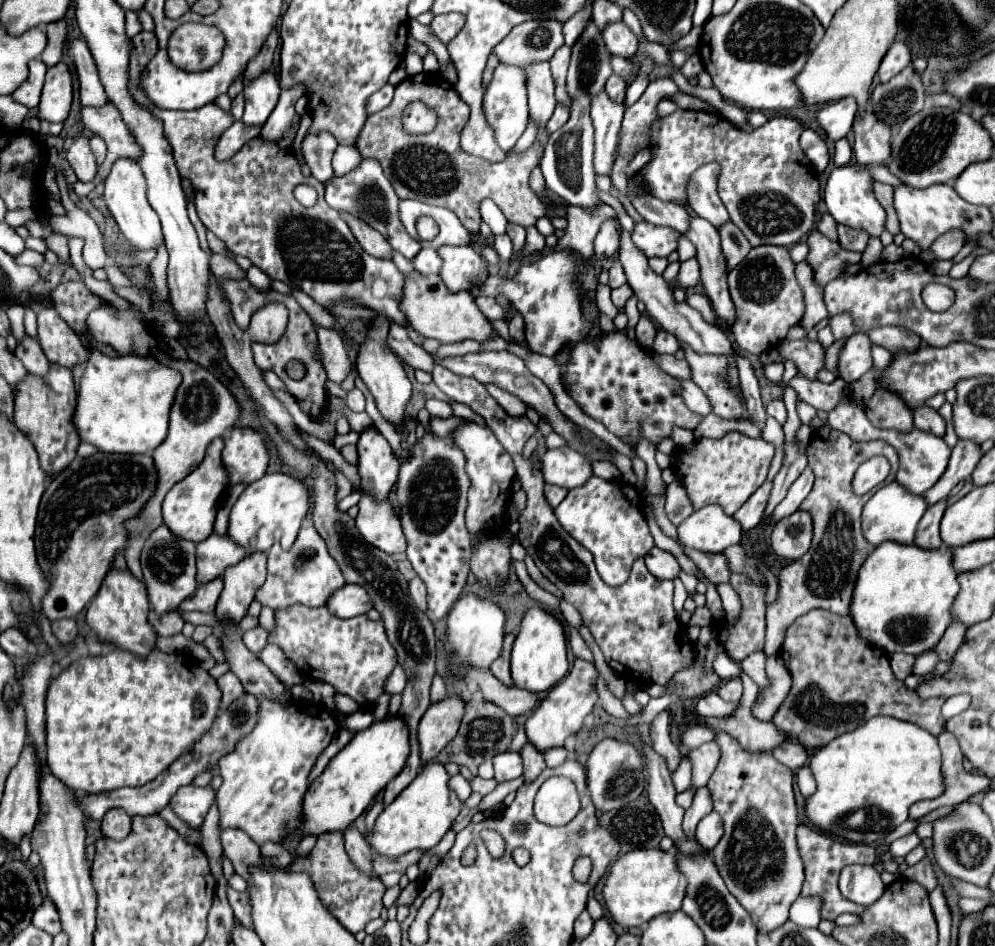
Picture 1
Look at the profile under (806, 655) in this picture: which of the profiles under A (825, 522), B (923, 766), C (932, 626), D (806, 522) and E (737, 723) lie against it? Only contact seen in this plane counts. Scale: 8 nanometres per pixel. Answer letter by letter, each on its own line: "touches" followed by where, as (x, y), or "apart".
A: touches (806, 613)
B: touches (873, 718)
C: touches (865, 639)
D: apart
E: touches (778, 729)

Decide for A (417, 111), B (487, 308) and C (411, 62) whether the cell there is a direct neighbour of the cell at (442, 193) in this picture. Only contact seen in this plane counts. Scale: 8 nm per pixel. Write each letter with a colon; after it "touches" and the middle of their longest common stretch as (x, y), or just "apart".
A: touches (430, 107)
B: apart
C: touches (415, 74)

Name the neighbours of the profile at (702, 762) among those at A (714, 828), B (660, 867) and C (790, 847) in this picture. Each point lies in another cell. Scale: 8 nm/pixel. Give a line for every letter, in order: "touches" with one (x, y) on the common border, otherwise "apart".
A: apart
B: apart
C: touches (717, 763)

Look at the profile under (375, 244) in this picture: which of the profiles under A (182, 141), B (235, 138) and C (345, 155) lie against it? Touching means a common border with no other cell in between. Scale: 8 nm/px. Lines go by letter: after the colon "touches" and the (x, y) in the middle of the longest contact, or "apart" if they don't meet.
A: touches (359, 243)
B: apart
C: apart

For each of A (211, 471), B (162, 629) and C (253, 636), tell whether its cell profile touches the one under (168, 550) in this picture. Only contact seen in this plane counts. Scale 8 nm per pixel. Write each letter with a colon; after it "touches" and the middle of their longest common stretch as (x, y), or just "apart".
A: touches (178, 535)
B: touches (161, 613)
C: apart

